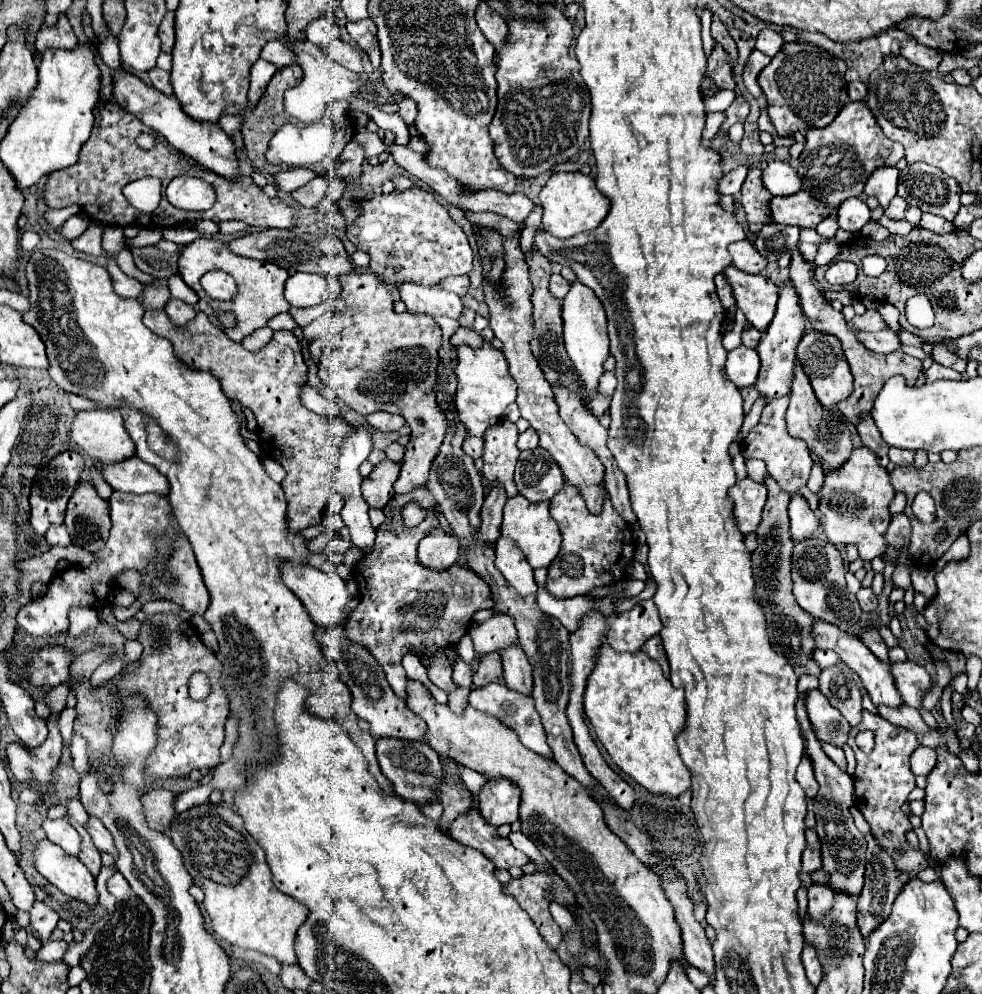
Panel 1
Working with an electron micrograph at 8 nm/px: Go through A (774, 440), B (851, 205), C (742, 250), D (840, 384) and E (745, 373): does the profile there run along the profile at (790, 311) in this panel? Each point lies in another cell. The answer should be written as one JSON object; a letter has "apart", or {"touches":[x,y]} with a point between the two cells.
{"A":{"touches":[778,396]},"B":"apart","C":"apart","D":{"touches":[797,345]},"E":{"touches":[759,365]}}

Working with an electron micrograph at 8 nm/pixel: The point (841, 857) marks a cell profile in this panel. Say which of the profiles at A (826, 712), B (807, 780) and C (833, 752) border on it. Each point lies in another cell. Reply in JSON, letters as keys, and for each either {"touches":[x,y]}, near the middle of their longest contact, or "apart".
{"A":{"touches":[809,720]},"B":{"touches":[813,774]},"C":{"touches":[830,758]}}

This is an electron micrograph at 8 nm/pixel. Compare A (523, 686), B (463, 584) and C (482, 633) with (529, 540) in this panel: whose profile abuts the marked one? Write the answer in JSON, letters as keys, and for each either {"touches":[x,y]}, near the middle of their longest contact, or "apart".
{"A":"apart","B":"apart","C":"apart"}

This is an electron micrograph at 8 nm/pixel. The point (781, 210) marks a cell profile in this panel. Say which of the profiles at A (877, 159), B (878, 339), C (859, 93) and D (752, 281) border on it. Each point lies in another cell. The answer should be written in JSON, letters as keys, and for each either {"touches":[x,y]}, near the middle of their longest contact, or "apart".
{"A":{"touches":[818,199]},"B":"apart","C":"apart","D":"apart"}

